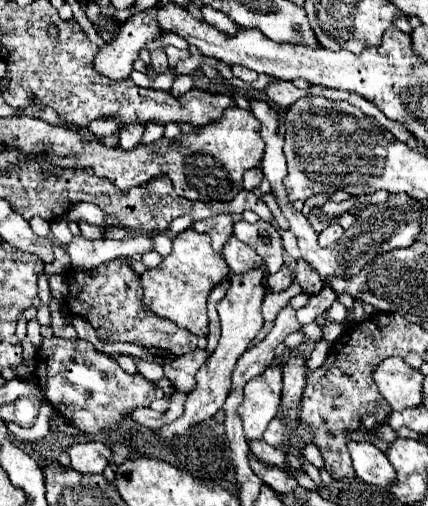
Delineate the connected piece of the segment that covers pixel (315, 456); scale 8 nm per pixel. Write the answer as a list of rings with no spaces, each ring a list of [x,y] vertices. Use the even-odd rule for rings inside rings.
[[[310,444],[304,447],[303,454],[307,460],[312,462],[312,464],[314,464],[314,466],[316,466],[319,470],[325,467],[322,454],[315,445]]]

